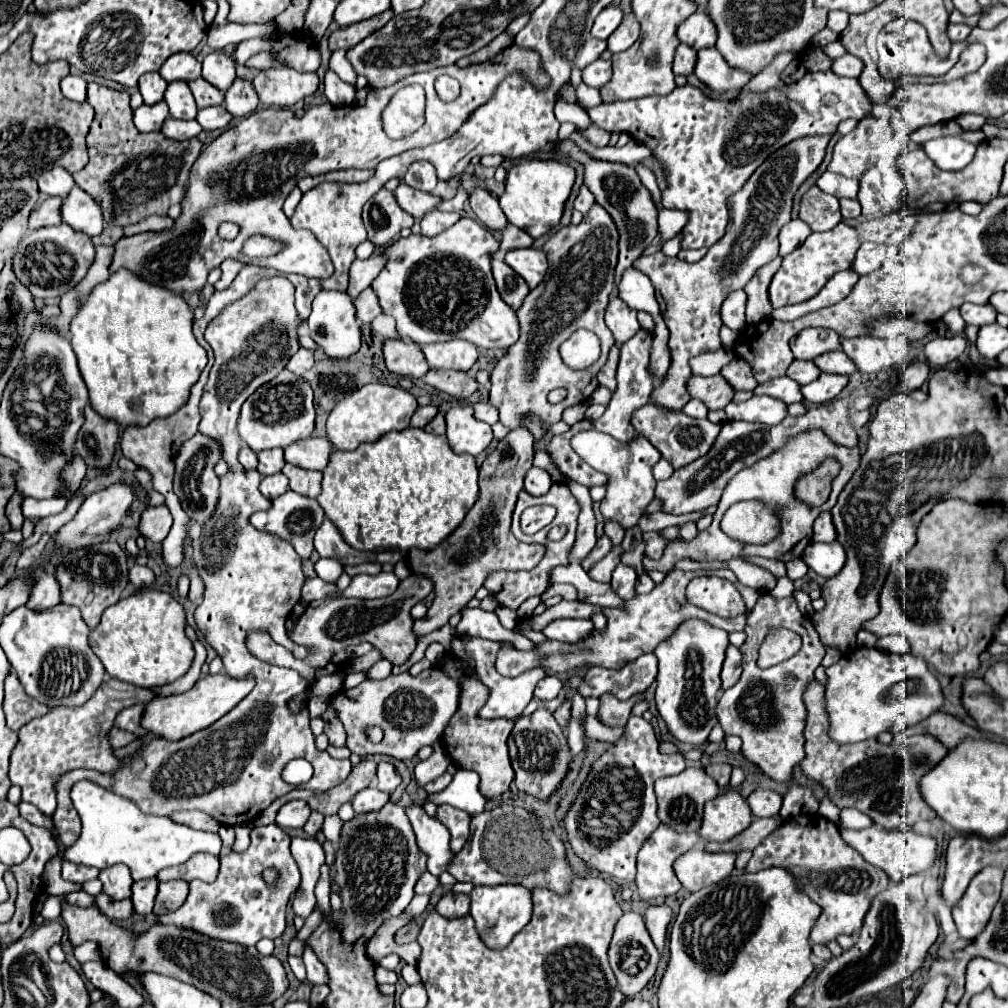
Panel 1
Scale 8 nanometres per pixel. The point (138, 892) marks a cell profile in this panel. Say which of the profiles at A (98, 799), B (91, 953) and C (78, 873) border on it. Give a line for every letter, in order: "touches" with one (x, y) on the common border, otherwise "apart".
A: touches (144, 878)
B: apart
C: apart

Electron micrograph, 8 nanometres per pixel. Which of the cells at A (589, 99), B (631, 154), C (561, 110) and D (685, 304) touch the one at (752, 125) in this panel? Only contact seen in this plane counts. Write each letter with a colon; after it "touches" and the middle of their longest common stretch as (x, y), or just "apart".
A: touches (594, 106)
B: touches (644, 145)
C: touches (588, 116)
D: touches (753, 173)

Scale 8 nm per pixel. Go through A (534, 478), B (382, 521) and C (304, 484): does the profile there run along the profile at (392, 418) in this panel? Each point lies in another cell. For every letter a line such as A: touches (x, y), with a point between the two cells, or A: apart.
A: apart
B: touches (370, 442)
C: apart

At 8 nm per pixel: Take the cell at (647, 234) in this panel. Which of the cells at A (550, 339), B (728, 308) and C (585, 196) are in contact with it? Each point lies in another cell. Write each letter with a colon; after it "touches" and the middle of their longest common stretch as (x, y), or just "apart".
A: touches (618, 237)
B: apart
C: touches (590, 191)

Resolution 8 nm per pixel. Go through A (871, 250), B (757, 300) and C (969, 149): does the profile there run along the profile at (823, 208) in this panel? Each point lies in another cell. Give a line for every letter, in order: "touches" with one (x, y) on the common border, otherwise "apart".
A: apart
B: apart
C: apart

